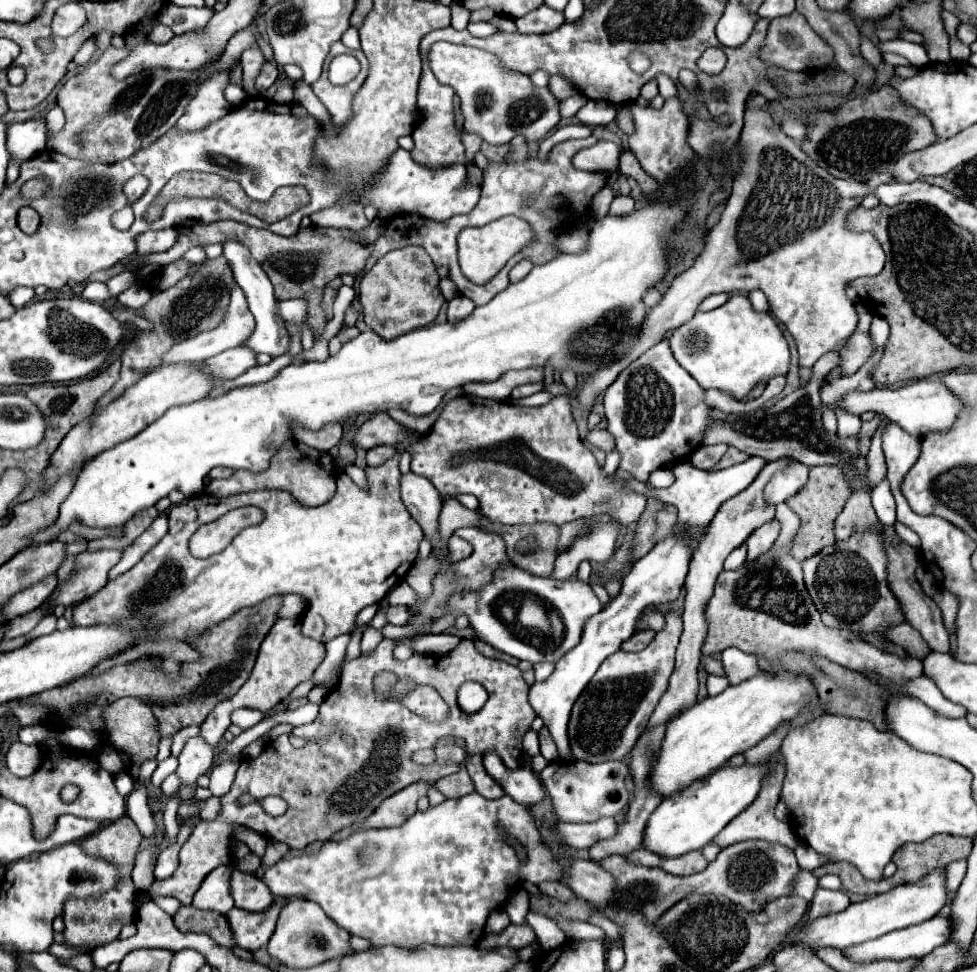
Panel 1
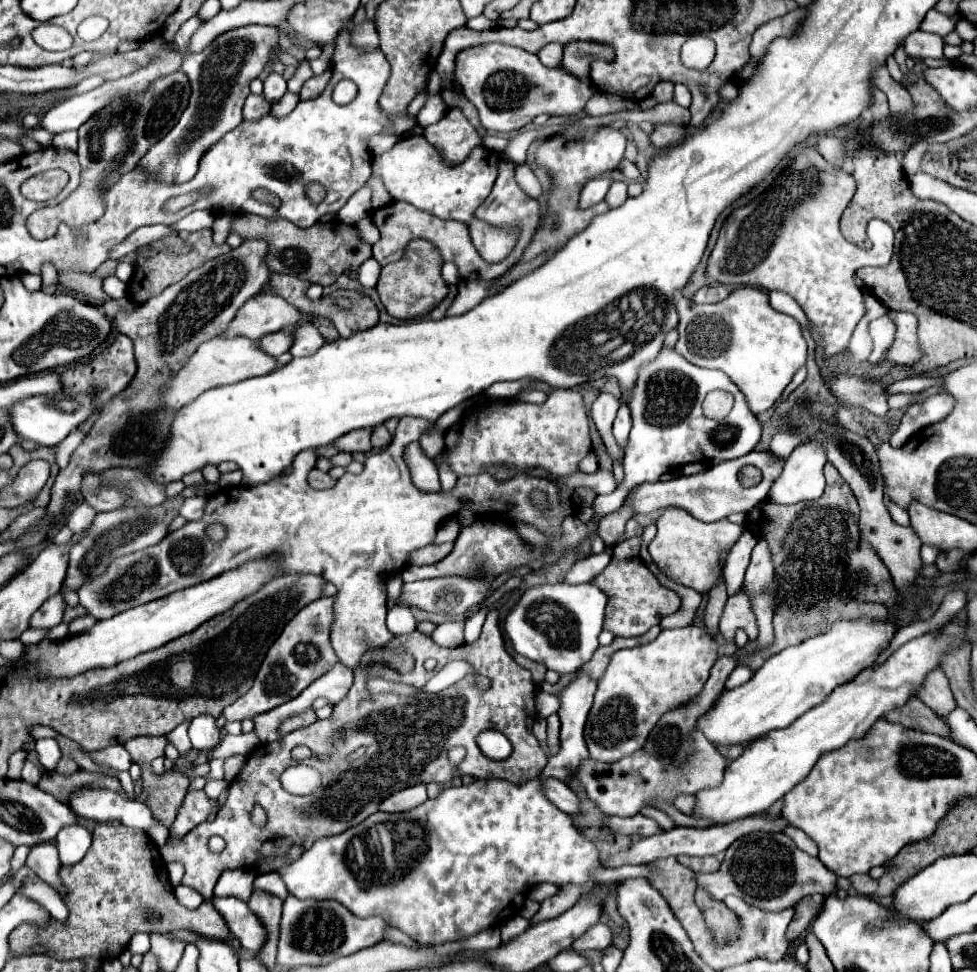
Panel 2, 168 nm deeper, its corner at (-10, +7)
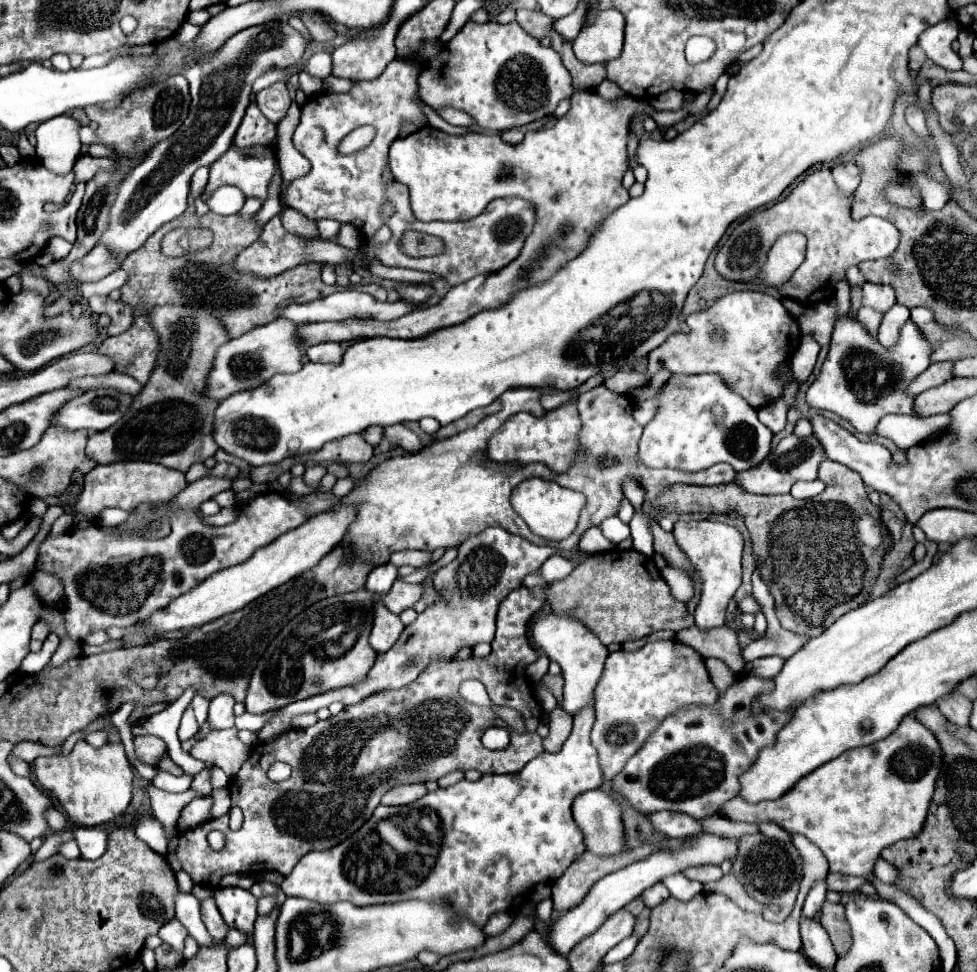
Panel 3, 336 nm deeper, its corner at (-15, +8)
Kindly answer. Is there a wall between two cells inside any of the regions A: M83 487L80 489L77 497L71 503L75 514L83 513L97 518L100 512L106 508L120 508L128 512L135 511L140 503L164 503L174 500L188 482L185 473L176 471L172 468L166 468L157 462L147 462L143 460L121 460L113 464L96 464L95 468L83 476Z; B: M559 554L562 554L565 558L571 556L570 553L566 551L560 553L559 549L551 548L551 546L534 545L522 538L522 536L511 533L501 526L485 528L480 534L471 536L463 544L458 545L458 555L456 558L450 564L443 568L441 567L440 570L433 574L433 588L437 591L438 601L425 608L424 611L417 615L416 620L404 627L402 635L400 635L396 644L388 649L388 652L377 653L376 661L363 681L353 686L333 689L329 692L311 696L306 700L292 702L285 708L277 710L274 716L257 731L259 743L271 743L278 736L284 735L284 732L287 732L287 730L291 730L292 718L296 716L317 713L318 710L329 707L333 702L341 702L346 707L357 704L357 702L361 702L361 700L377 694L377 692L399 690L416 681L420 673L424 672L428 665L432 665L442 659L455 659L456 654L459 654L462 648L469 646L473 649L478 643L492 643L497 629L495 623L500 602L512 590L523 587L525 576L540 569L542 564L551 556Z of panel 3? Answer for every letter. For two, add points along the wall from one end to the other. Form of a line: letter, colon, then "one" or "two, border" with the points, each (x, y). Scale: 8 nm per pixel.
A: one
B: one

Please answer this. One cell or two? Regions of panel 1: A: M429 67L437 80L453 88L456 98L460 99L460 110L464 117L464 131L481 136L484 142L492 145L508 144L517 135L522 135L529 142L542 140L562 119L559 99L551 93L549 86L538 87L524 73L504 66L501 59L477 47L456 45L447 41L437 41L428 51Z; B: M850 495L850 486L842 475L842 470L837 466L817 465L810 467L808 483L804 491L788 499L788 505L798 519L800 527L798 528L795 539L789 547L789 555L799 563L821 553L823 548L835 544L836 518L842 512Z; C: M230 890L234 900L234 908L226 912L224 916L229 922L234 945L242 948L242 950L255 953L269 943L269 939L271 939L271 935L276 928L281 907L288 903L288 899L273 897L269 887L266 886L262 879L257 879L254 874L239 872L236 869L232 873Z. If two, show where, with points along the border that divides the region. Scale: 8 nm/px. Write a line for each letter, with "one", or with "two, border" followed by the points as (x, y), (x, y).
A: one
B: one
C: two, border (277, 898), (270, 907), (260, 912), (246, 911), (239, 907), (234, 907)

